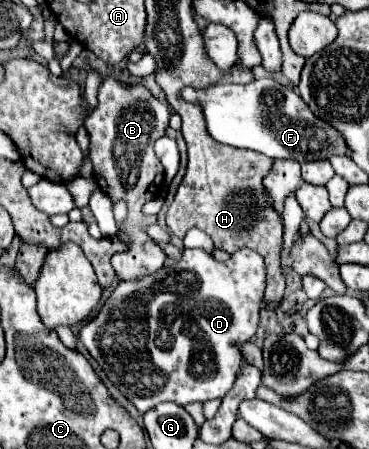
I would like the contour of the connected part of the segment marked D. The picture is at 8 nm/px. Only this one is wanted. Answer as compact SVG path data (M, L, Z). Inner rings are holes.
M201 248L185 250L181 260L169 262L161 270L147 274L141 280L121 280L99 312L79 328L77 338L83 342L91 358L101 366L107 378L141 414L169 400L179 406L207 402L223 398L233 388L243 364L241 346L257 332L263 292L265 262L259 252L241 248L231 254L229 260L219 262Z

